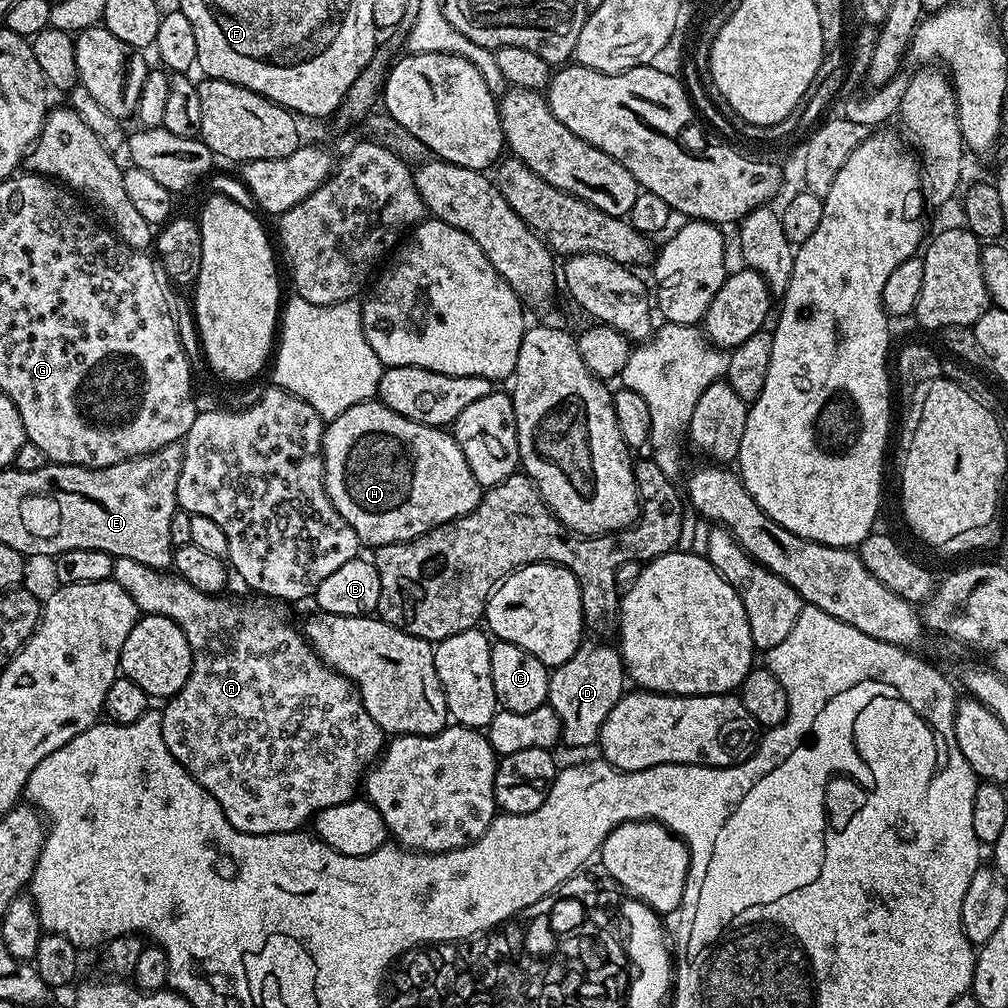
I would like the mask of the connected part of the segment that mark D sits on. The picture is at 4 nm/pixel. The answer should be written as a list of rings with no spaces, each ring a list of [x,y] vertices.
[[[585,639],[578,646],[578,650],[574,650],[574,654],[570,659],[551,669],[548,678],[548,698],[547,707],[554,710],[554,714],[558,714],[560,719],[560,739],[566,745],[572,748],[588,748],[597,743],[600,738],[600,731],[606,722],[606,718],[610,714],[610,710],[614,710],[614,706],[620,701],[620,697],[626,691],[626,673],[624,670],[624,660],[620,656],[619,647],[603,644],[600,640]]]

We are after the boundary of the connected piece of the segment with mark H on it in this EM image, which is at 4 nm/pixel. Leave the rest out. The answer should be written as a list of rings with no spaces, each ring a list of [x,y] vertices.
[[[376,398],[350,406],[350,410],[342,410],[338,418],[327,421],[324,430],[324,485],[334,510],[354,526],[354,534],[358,534],[361,545],[372,544],[373,549],[383,544],[413,540],[439,524],[470,514],[482,495],[480,484],[470,466],[466,466],[466,454],[462,454],[451,431],[414,422],[390,410]]]

